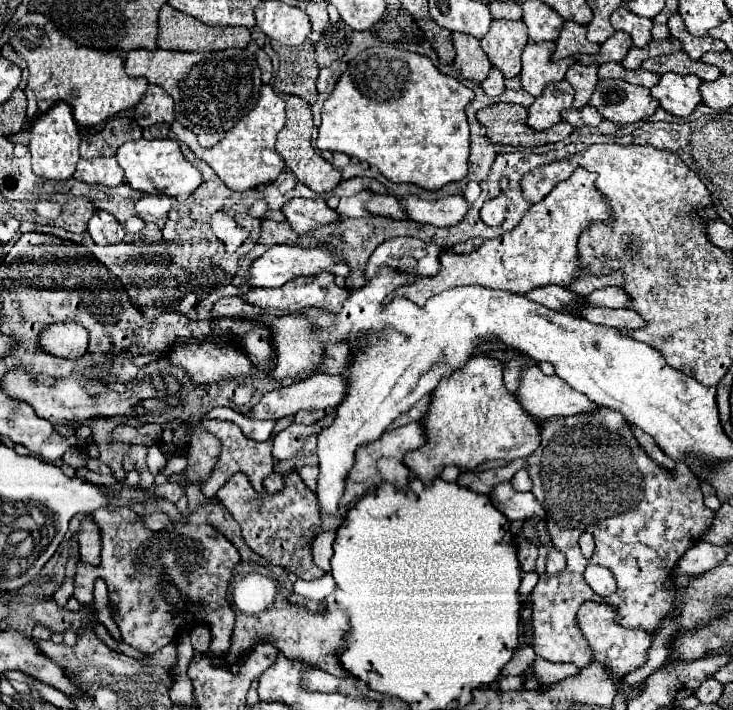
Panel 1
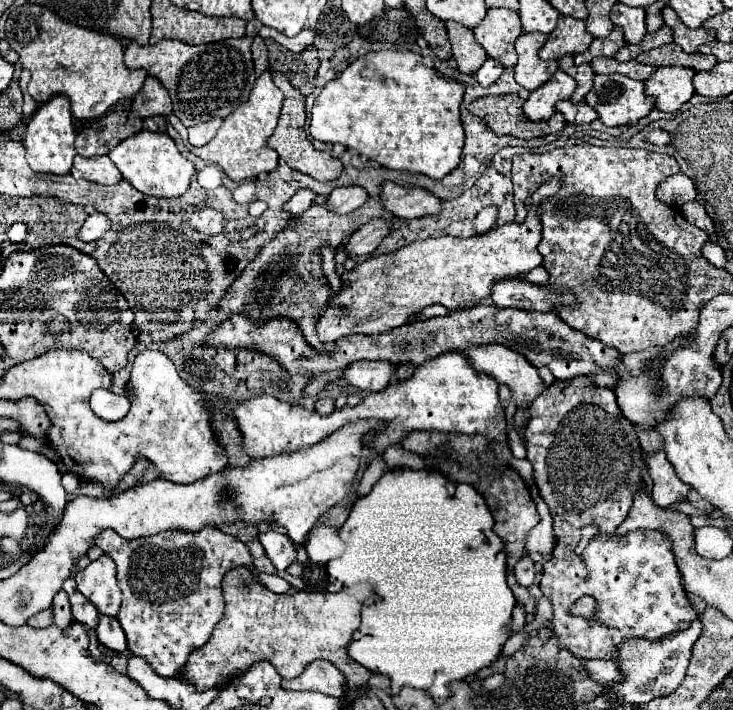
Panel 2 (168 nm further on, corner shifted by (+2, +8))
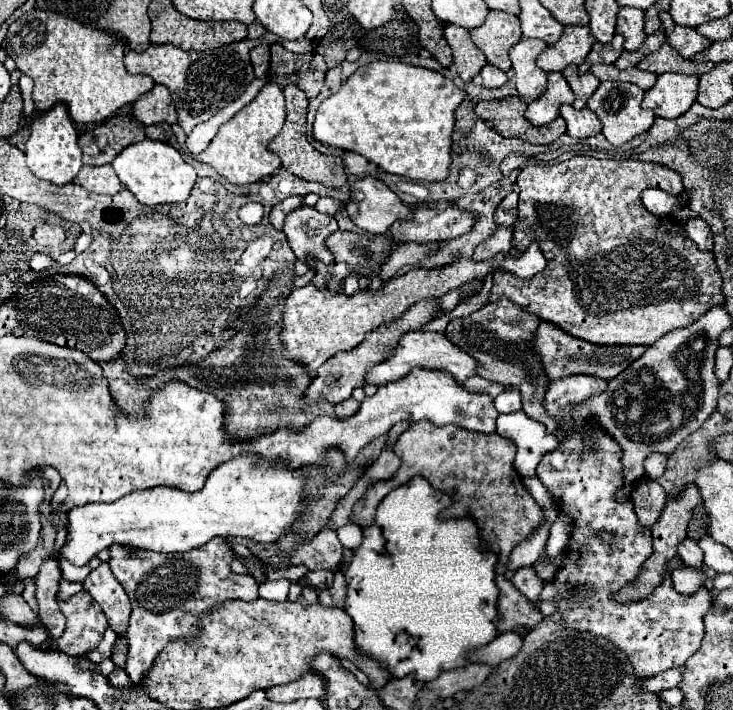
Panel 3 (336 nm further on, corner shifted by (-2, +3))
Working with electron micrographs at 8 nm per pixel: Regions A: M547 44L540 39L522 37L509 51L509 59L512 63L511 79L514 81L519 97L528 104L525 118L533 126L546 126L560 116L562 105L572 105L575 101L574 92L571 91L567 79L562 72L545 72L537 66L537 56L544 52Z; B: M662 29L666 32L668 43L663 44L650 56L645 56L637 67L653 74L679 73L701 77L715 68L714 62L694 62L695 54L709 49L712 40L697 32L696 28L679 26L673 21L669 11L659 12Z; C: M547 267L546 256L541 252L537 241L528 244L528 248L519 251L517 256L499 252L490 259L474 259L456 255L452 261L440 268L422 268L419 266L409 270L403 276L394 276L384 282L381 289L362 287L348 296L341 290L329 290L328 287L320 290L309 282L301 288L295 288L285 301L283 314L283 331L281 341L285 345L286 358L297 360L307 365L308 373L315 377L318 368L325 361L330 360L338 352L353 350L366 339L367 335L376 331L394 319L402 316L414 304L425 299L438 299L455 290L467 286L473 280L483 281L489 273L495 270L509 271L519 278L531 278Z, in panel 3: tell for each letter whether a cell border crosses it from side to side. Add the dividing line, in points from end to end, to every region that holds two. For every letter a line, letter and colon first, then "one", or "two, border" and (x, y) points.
A: two, border (548, 73), (544, 92), (528, 104)
B: two, border (667, 43), (682, 55), (691, 59)
C: one

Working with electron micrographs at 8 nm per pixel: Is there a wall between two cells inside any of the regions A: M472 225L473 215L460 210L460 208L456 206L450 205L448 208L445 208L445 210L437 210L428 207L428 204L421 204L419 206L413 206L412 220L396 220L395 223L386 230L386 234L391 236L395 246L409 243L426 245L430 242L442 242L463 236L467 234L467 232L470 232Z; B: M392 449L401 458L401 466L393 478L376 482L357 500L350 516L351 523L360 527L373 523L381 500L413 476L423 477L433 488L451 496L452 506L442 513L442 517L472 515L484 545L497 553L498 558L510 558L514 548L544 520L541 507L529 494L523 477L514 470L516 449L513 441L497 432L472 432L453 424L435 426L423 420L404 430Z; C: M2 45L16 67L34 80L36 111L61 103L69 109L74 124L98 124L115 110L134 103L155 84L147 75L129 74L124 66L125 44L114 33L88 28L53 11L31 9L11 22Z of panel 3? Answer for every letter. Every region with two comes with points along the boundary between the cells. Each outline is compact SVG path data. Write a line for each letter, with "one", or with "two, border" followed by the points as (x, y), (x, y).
A: one
B: one
C: one

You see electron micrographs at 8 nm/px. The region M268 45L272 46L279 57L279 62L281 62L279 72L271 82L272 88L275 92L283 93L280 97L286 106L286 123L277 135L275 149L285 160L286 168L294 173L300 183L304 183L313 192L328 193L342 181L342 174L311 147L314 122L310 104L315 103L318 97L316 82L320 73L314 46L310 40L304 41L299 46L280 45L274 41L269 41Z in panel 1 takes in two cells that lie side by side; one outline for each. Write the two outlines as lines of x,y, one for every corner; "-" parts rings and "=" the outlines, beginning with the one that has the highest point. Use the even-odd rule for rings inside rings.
310,40
299,46
280,45
274,41
269,41
268,45
272,46
281,62
279,72
271,82
275,92
299,97
309,104
315,103
320,68
=
283,94
280,97
286,106
286,123
277,135
275,144
277,153
285,160
286,168
294,173
300,183
304,183
313,192
322,194
332,191
342,181
342,174
311,147
314,122
310,104
293,95

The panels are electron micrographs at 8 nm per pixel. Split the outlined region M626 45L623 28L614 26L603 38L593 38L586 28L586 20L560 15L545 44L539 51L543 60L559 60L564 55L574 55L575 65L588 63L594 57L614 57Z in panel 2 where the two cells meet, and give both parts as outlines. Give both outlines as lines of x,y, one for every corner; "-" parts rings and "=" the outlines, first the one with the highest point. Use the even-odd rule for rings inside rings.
560,15
555,30
541,47
539,57
543,60
559,60
564,55
584,53
593,39
593,35
587,31
586,20
=
614,26
614,29
606,37
594,38
587,51
574,55
575,65
588,63
594,57
614,57
623,45
626,45
623,28

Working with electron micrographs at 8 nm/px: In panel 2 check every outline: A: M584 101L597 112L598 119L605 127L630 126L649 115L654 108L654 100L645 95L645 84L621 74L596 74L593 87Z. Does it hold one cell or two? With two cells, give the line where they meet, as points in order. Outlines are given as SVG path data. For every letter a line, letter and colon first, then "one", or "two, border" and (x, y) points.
A: one

